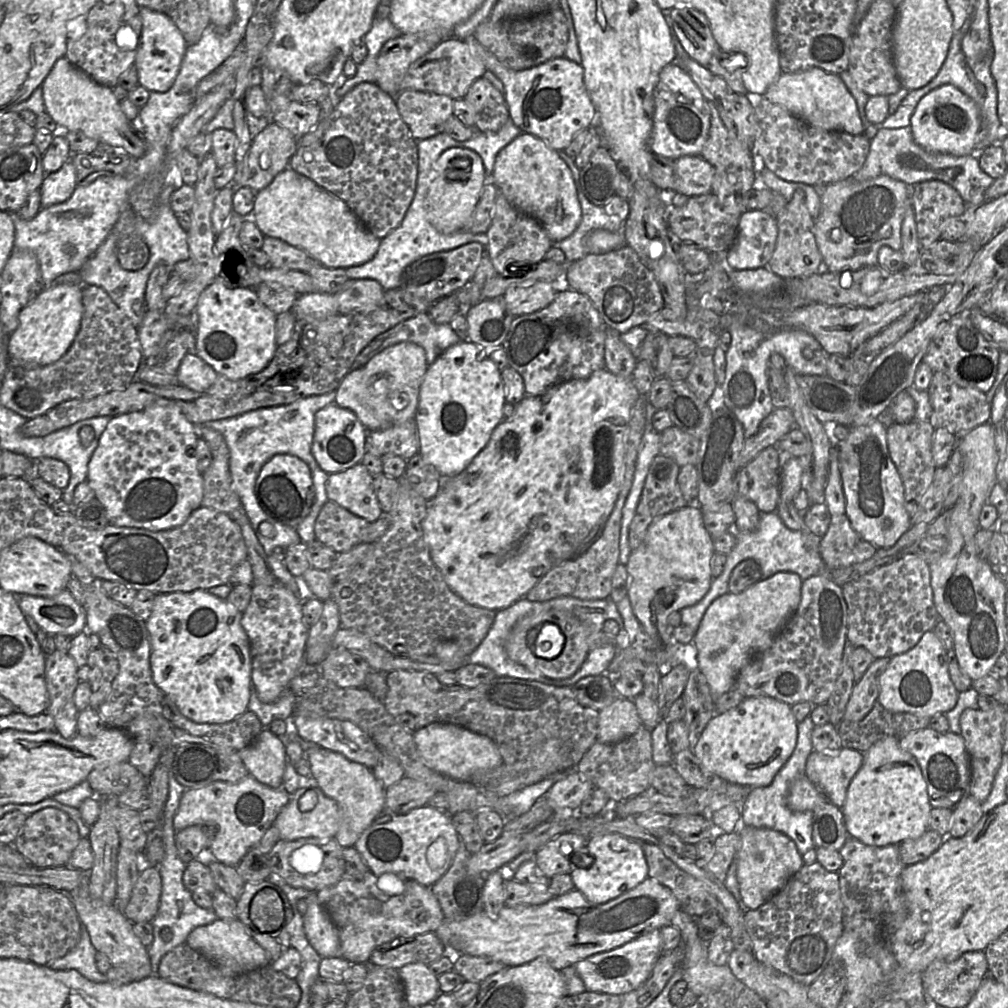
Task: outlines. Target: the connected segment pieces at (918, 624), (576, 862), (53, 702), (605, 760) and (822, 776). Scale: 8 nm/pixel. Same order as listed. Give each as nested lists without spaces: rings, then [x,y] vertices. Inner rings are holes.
[[[906,553],[897,560],[842,586],[847,603],[847,640],[854,647],[866,648],[875,658],[893,657],[913,648],[925,632],[941,619],[933,600],[929,564],[920,556]]]
[[[606,834],[586,841],[586,851],[574,852],[571,877],[574,888],[593,903],[606,903],[634,889],[648,877],[643,849],[619,834]]]
[[[56,649],[46,656],[45,680],[49,697],[46,713],[55,721],[55,731],[68,739],[77,734],[78,709],[74,692],[79,684],[78,666],[67,654]]]
[[[641,725],[634,734],[619,742],[607,744],[596,740],[573,769],[585,775],[595,788],[604,790],[612,802],[618,802],[650,788],[655,766],[652,732]]]
[[[844,747],[838,752],[812,751],[807,758],[805,774],[830,802],[841,809],[849,784],[863,760],[864,753]]]

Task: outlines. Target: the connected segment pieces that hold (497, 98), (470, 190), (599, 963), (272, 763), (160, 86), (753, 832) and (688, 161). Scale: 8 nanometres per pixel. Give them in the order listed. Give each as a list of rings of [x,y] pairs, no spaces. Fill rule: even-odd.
[[[484,77],[473,83],[464,99],[474,115],[473,128],[482,132],[499,131],[510,119],[505,95]]]
[[[449,148],[433,164],[430,186],[425,199],[427,219],[442,234],[458,232],[472,216],[486,184],[486,171],[481,156],[471,149]]]
[[[657,928],[617,948],[593,954],[573,966],[583,980],[586,990],[623,994],[637,989],[647,980],[662,953],[662,938],[660,929]]]
[[[263,728],[257,739],[238,751],[249,775],[271,788],[283,785],[287,756],[284,743],[269,729]]]
[[[141,7],[142,34],[135,66],[139,84],[150,92],[167,92],[175,82],[188,44],[174,22],[165,14]]]
[[[739,826],[741,845],[736,854],[737,881],[744,906],[757,909],[779,892],[804,865],[796,844],[787,835],[770,828]]]
[[[682,156],[673,161],[672,191],[688,197],[711,193],[713,167],[700,156]]]

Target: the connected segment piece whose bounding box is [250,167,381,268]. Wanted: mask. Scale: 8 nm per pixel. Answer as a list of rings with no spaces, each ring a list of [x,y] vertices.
[[[289,167],[255,194],[250,217],[264,236],[298,247],[326,268],[364,264],[375,256],[381,243],[345,201]]]

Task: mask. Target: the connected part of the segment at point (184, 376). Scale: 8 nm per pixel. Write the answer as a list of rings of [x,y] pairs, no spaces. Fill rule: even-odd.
[[[187,353],[178,368],[177,377],[181,385],[204,391],[216,380],[218,373],[195,353]]]

